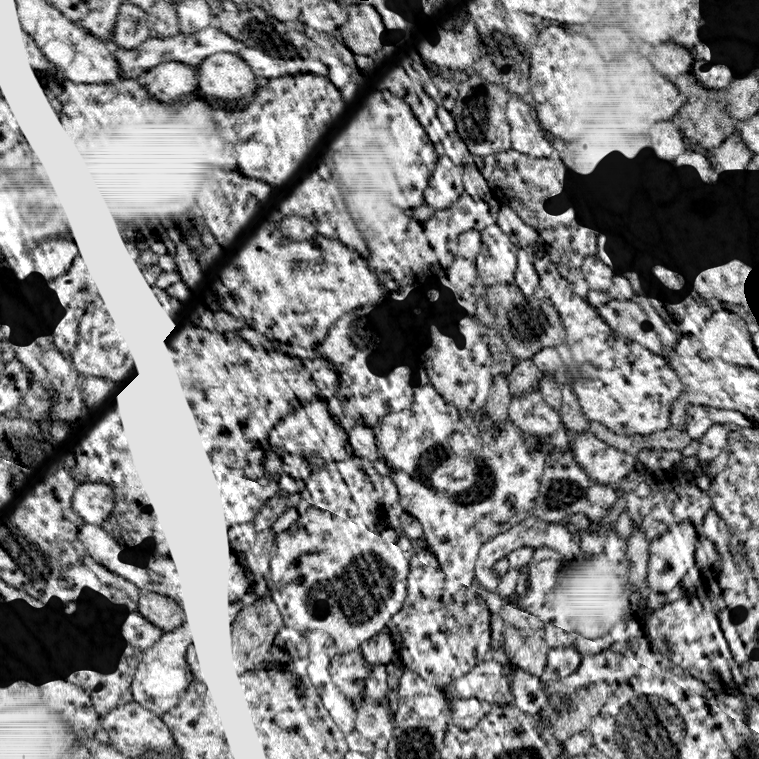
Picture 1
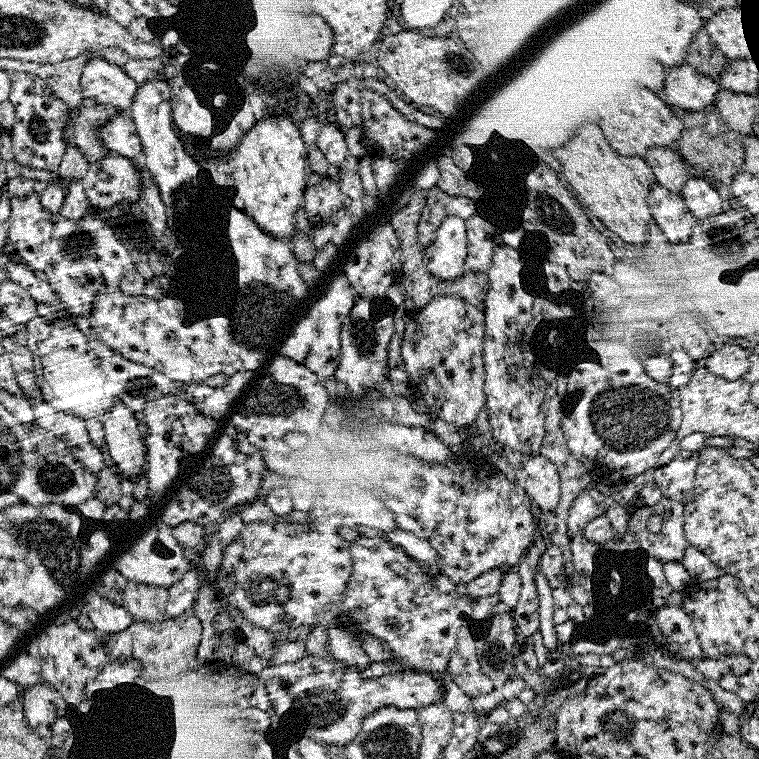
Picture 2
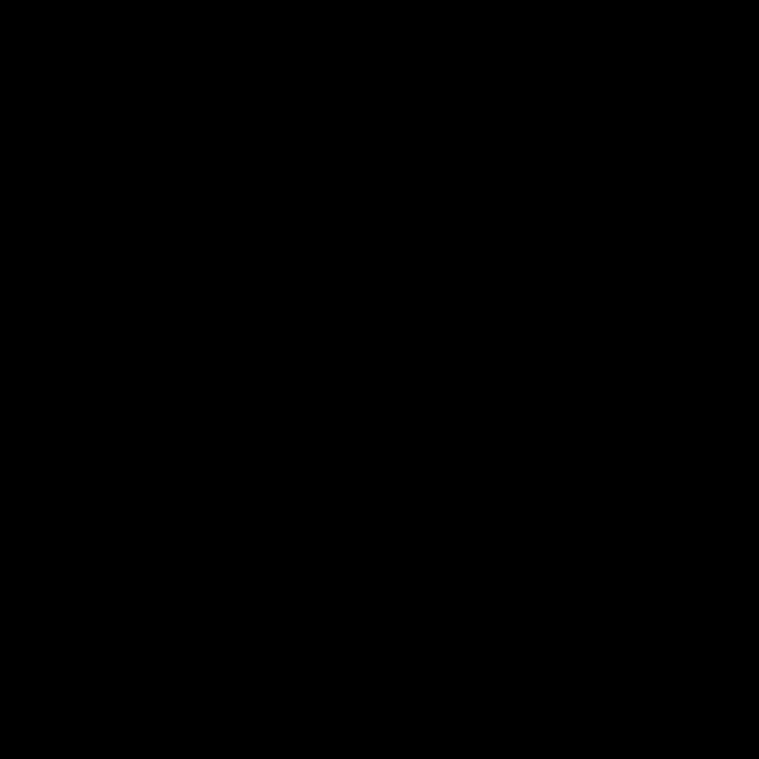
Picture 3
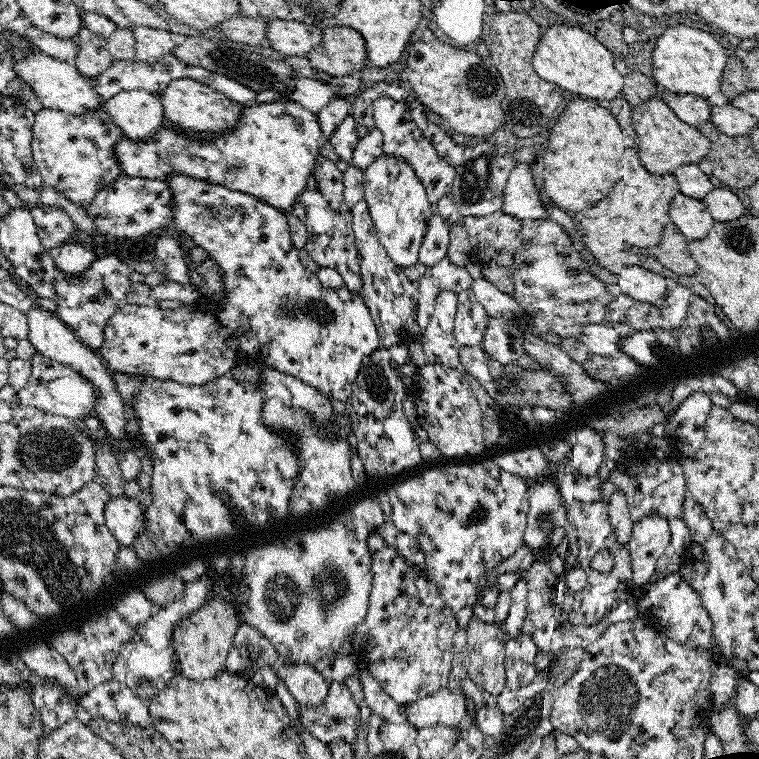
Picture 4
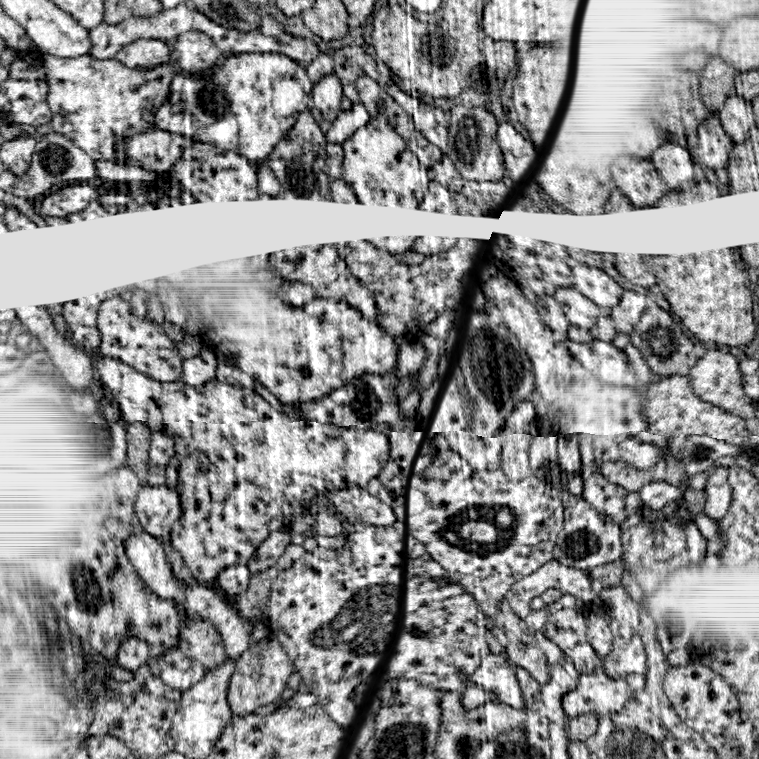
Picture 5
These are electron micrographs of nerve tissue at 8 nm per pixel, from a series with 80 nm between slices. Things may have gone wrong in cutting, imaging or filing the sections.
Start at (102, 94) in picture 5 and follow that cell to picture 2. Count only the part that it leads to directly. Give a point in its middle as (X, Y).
(85, 134)

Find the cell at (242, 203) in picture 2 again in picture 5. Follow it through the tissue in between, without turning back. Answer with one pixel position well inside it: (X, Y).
(245, 109)

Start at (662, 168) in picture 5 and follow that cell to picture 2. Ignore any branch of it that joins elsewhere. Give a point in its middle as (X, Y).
(702, 199)

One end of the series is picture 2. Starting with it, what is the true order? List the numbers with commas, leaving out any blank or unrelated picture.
2, 4, 1, 5

